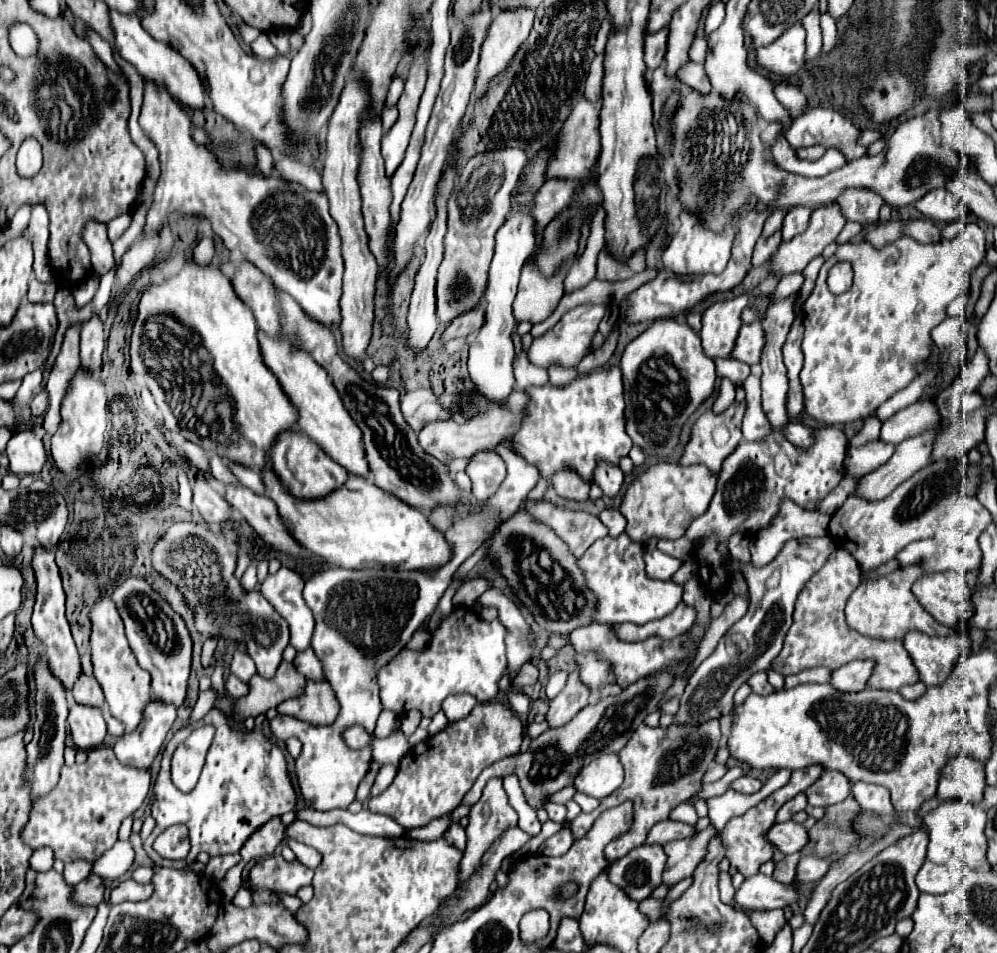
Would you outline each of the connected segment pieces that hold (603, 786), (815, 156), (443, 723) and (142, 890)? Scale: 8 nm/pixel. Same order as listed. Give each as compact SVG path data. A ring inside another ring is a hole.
M604 753L578 773L574 785L578 791L602 799L614 793L614 789L618 789L622 781L624 781L624 769L618 755Z
M812 145L812 147L804 147L804 149L796 149L796 155L800 159L806 159L806 161L818 161L824 153L826 153L824 145Z
M440 710L431 720L430 725L427 728L427 731L430 736L440 732L442 729L447 727L447 718Z
M124 879L112 893L110 893L110 903L122 903L122 901L144 901L150 899L154 893L154 885L142 885L134 879Z

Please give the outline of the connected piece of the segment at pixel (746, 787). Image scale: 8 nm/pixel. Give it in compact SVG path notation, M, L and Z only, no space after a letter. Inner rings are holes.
M742 775L740 779L736 779L732 785L730 785L734 791L738 793L756 793L760 789L760 781L750 777L750 775Z

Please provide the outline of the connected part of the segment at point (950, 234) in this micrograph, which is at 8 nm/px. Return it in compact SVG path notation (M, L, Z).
M962 220L956 221L956 223L946 223L946 225L942 225L942 227L940 227L940 231L942 231L942 239L944 239L944 241L954 239L954 237L960 233L960 229L964 229L966 223L965 220Z

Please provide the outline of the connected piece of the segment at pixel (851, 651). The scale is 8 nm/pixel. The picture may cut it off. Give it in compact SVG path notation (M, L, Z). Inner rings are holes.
M842 547L836 549L828 557L826 565L814 577L810 577L810 581L798 595L794 623L788 631L788 637L784 639L780 655L774 659L774 671L788 677L818 665L834 671L852 659L874 659L878 665L874 677L870 677L870 687L898 691L904 685L914 685L920 681L918 669L914 667L908 651L900 641L870 639L846 625L844 605L852 595L852 591L858 587L858 581L860 581L860 567L852 557L852 553Z

